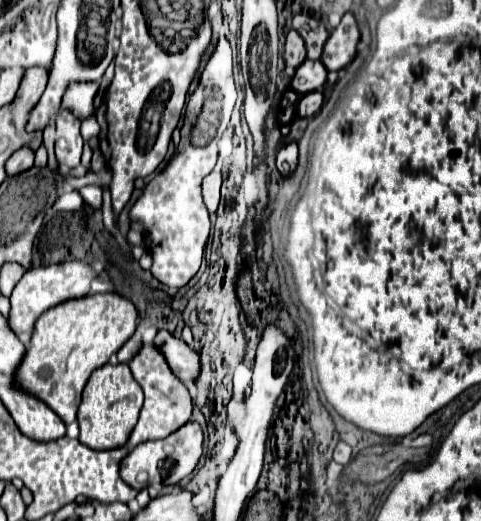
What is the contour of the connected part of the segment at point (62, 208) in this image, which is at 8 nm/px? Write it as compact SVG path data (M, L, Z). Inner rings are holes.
M78 190L63 193L55 202L52 209L56 212L74 212L83 205L83 198Z

